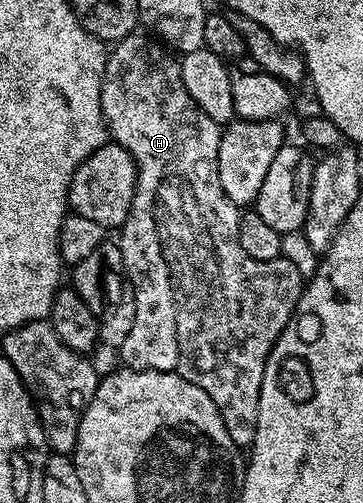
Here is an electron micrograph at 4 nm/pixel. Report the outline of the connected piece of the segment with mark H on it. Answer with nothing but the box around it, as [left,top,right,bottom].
[100,34,302,449]

